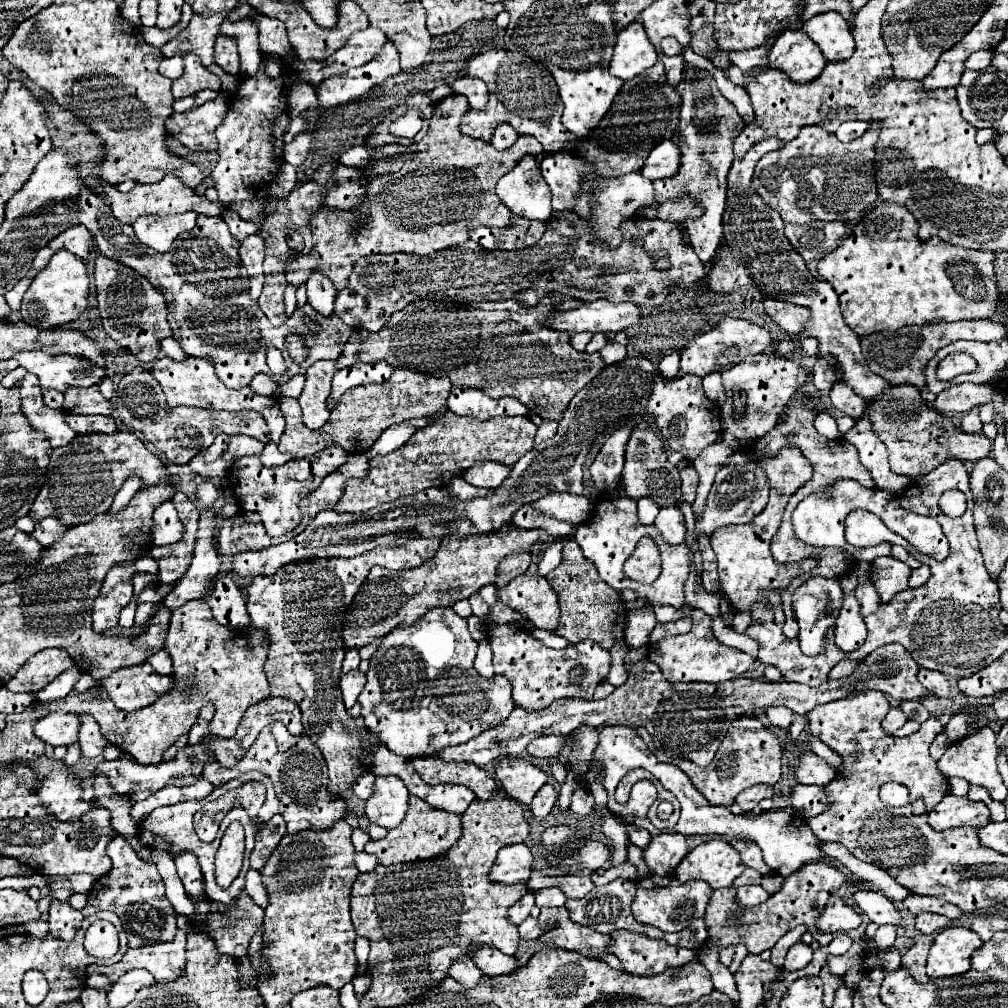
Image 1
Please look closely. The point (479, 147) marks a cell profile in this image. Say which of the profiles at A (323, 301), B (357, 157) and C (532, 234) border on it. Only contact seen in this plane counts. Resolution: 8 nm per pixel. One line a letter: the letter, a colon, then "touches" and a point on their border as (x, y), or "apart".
A: touches (324, 275)
B: touches (369, 158)
C: touches (493, 226)

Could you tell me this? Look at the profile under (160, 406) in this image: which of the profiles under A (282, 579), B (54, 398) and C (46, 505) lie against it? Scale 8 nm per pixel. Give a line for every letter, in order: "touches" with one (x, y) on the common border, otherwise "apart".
A: apart
B: apart
C: touches (140, 436)

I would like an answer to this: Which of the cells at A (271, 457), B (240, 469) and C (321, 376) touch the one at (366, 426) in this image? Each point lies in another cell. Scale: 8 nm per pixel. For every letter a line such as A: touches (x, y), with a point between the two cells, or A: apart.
A: touches (281, 451)
B: touches (320, 450)
C: touches (304, 422)

